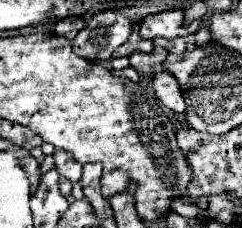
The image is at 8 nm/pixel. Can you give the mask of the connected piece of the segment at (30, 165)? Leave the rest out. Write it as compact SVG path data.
M29 154L21 160L21 166L27 170L27 176L29 176L29 180L31 180L31 192L35 192L37 190L37 184L39 184L39 178L41 178L41 174L39 174L39 164L33 160L33 158L29 158Z

